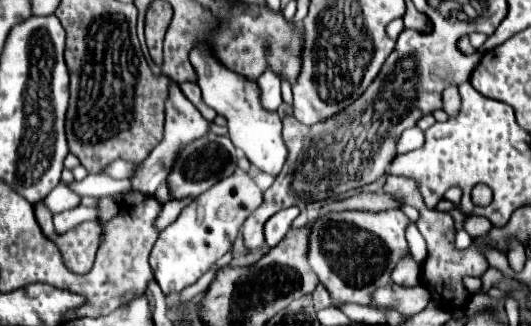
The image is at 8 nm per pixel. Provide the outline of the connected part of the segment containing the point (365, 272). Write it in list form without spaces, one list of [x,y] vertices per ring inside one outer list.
[[[387,210],[381,214],[339,212],[323,214],[321,218],[315,220],[309,246],[309,262],[313,264],[313,270],[319,276],[321,284],[327,288],[333,308],[341,308],[345,304],[363,304],[363,306],[373,304],[373,292],[391,282],[391,272],[395,270],[399,260],[403,260],[411,252],[405,238],[405,230],[409,224],[411,220],[401,210]]]

